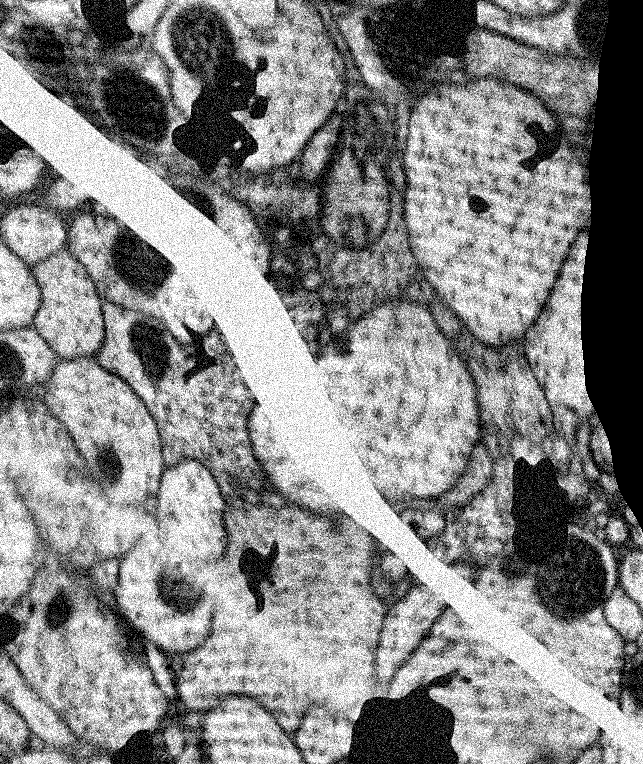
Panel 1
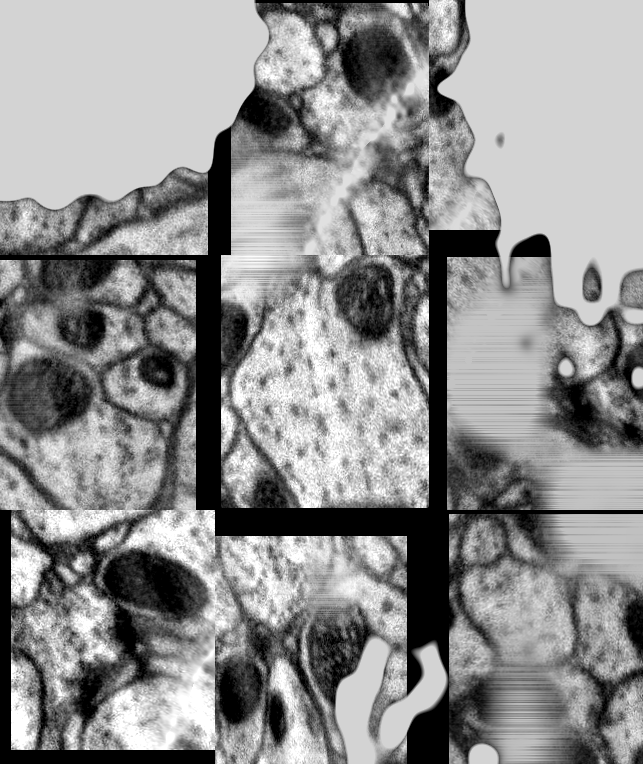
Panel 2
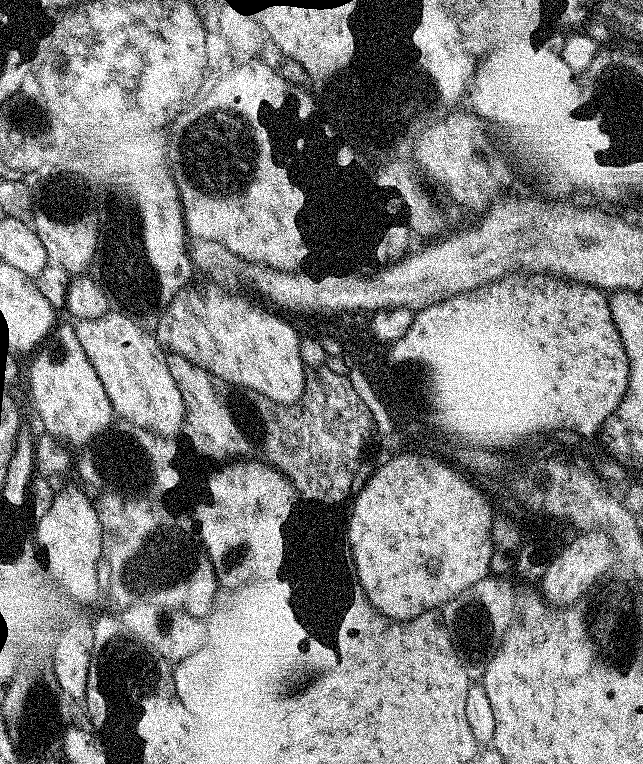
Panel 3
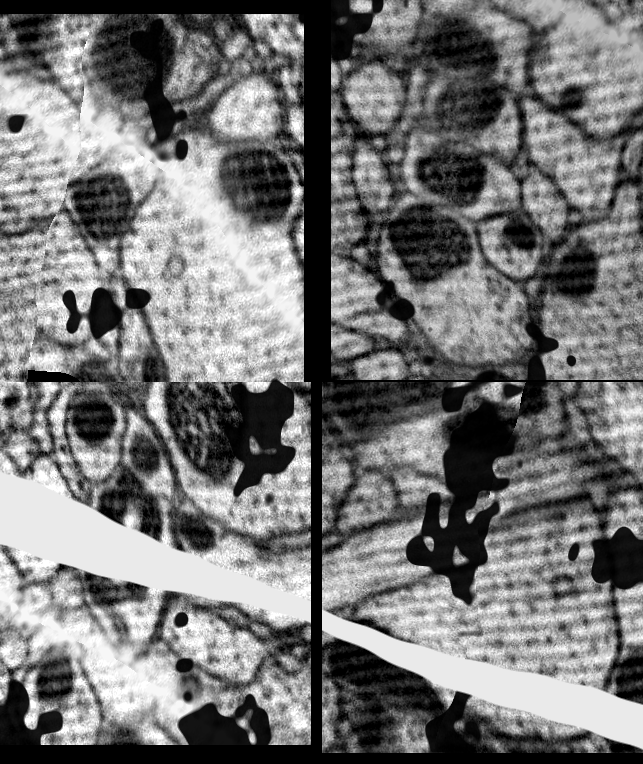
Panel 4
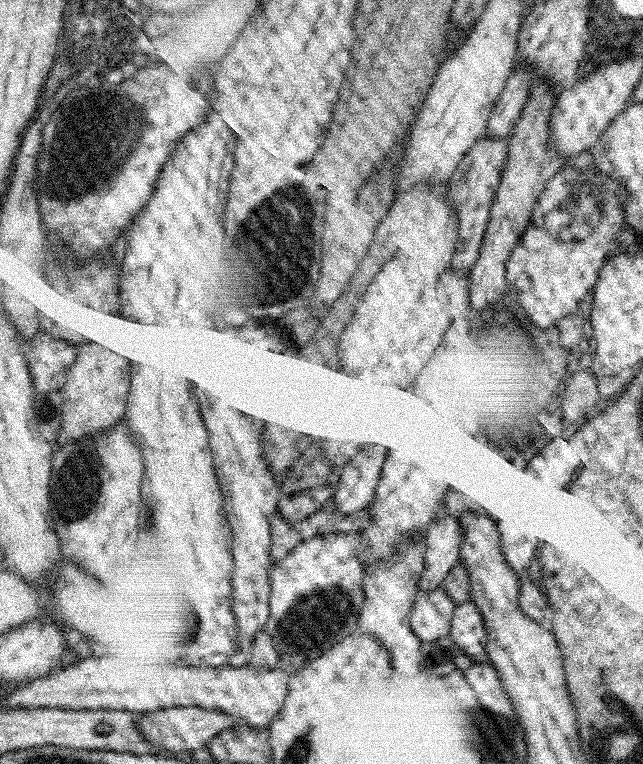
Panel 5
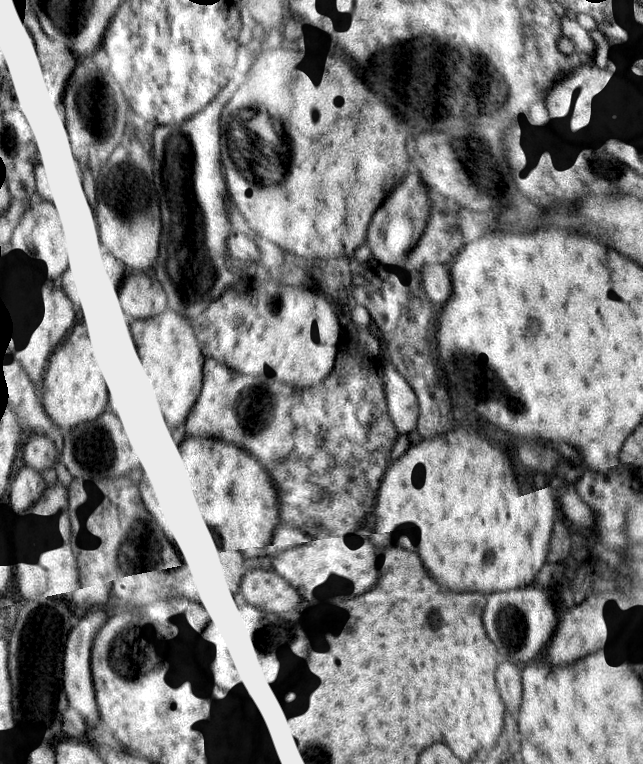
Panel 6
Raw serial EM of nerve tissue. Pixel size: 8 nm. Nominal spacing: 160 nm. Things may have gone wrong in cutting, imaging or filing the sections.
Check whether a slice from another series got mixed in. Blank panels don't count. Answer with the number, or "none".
5

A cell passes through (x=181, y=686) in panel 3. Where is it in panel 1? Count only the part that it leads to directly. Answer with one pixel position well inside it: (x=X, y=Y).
(x=171, y=602)

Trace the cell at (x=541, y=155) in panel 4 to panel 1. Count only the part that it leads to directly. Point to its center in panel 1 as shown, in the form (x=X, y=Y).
(x=190, y=510)

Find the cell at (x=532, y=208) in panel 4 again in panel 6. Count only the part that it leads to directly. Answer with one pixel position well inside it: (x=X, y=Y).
(x=261, y=588)

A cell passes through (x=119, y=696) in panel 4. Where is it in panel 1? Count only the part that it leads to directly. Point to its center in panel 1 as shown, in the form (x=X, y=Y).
(x=72, y=321)

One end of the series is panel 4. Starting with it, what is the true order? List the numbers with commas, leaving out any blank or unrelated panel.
4, 2, 3, 6, 1

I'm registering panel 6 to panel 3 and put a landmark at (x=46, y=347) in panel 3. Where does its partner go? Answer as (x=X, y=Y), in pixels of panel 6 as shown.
(x=57, y=353)

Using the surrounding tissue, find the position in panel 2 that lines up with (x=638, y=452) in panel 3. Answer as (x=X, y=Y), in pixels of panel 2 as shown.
(x=624, y=415)

